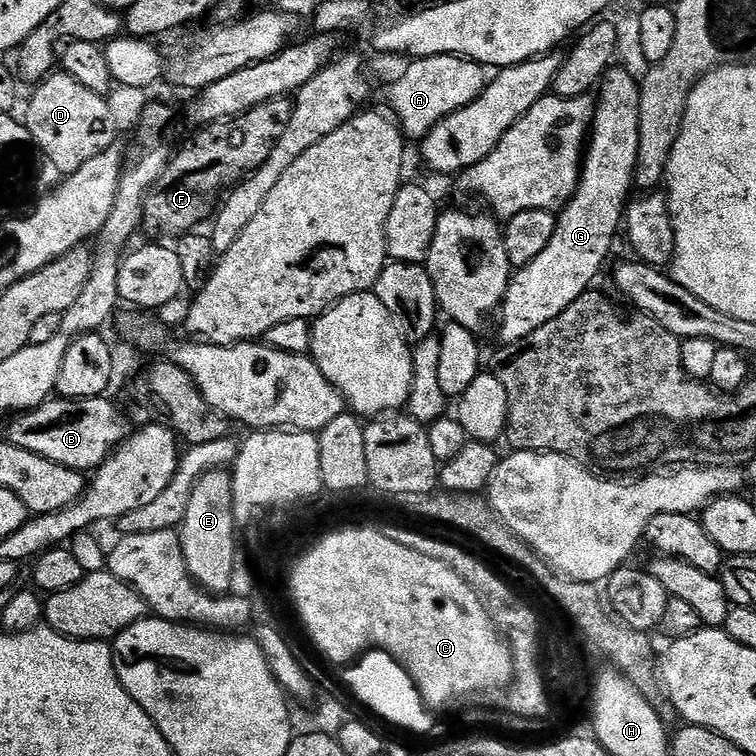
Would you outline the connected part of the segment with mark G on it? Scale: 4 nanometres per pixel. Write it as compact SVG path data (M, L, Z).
M613 66L605 72L604 77L600 79L598 91L595 93L596 112L592 116L592 127L590 135L586 140L584 149L584 159L580 166L580 181L576 187L576 193L572 196L567 204L559 209L556 216L556 229L554 230L554 238L550 238L550 246L546 246L546 250L542 250L542 254L538 254L538 258L534 258L534 262L530 262L525 268L515 269L514 275L508 282L508 289L504 295L504 302L498 309L498 320L500 316L500 344L507 346L509 344L518 344L525 340L530 334L534 334L534 330L538 330L538 326L546 326L546 322L550 322L554 318L558 318L558 314L562 314L562 310L566 310L566 306L570 306L577 300L583 292L589 291L593 287L592 284L596 280L596 275L604 268L604 263L608 260L608 255L612 252L612 243L616 240L616 231L621 231L622 221L626 215L626 209L630 203L630 197L634 192L634 181L636 179L636 163L638 162L638 106L640 105L640 86L637 77L632 77L624 68Z

